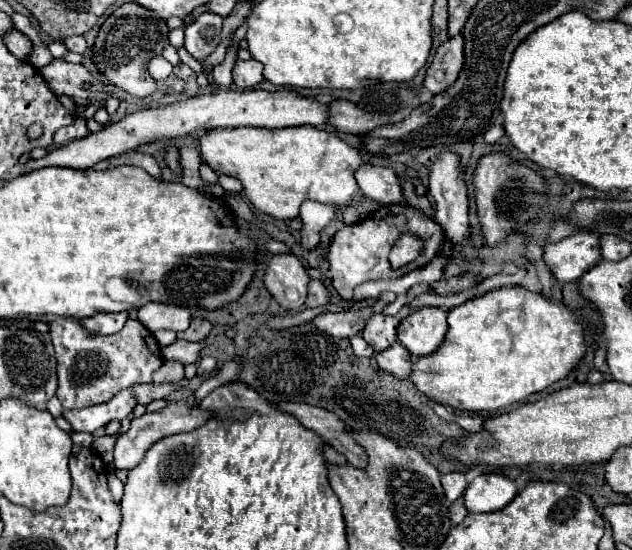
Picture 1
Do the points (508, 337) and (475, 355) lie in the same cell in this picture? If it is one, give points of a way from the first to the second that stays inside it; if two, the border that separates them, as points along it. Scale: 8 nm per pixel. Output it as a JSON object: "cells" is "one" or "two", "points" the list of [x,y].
{"cells":"one","points":[[487,339]]}

